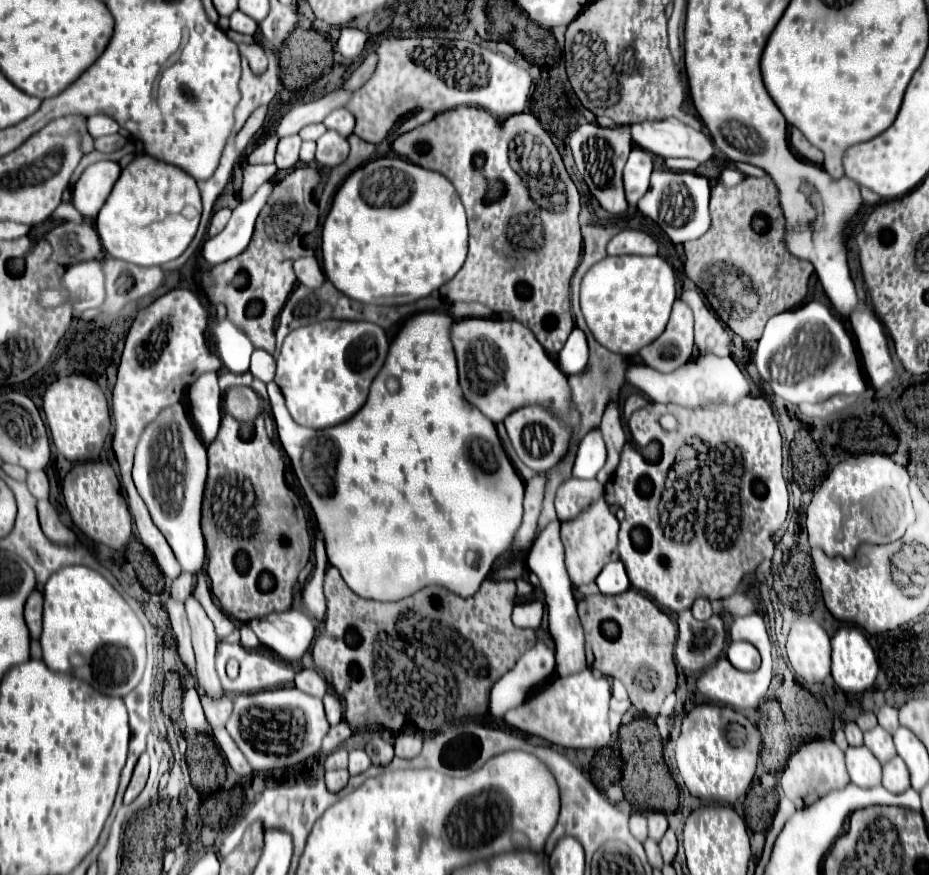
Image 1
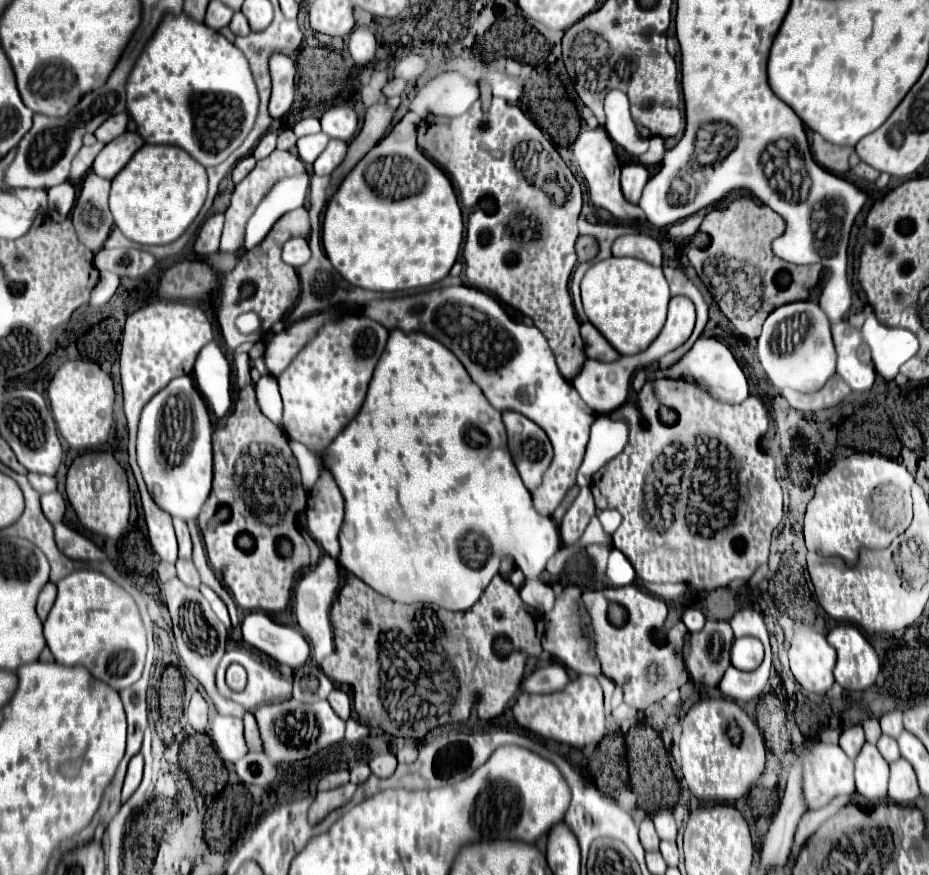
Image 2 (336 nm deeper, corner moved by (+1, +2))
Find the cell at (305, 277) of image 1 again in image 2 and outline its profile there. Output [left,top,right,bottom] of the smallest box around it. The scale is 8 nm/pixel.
[283,237,311,269]

